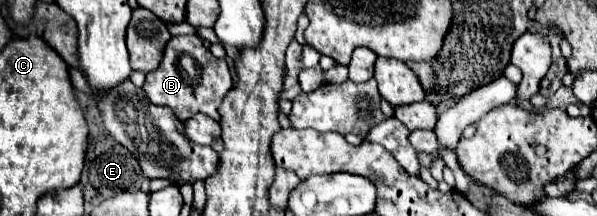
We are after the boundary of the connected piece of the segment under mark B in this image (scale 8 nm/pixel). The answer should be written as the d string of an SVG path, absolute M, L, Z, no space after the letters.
M197 34L173 36L165 46L165 54L159 68L149 72L143 84L147 98L157 106L169 106L181 122L185 122L197 112L203 112L209 118L219 120L219 104L231 88L233 84L227 62L215 58L209 52L209 48L203 46L203 40Z

